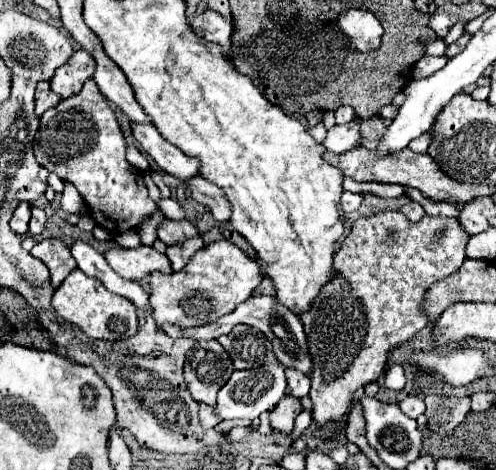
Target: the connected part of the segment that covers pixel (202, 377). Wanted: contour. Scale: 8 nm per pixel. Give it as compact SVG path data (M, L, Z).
M198 341L186 355L184 379L198 403L216 405L216 393L234 371L230 355L218 341Z

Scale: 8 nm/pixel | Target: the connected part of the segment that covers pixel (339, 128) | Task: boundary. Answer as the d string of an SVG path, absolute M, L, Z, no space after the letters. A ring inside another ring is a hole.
M350 121L346 125L334 125L328 131L328 135L326 135L322 145L328 151L340 155L340 153L350 151L356 145L356 141L360 141L360 131L356 131L356 121Z

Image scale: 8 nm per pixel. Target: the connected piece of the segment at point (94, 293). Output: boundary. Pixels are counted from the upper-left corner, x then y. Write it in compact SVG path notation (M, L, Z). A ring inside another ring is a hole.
M74 269L64 279L64 283L54 291L52 307L56 309L56 313L60 317L78 325L92 339L120 341L120 339L128 339L128 337L136 335L136 331L138 331L136 307L132 303L128 303L128 299L106 291L106 287L102 287L102 283L96 277L84 275L80 269Z

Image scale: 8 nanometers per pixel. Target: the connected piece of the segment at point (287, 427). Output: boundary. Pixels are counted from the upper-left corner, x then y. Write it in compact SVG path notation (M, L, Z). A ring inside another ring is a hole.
M286 395L284 399L280 399L280 403L270 411L270 425L272 429L290 435L294 429L294 419L296 415L302 411L300 399Z

